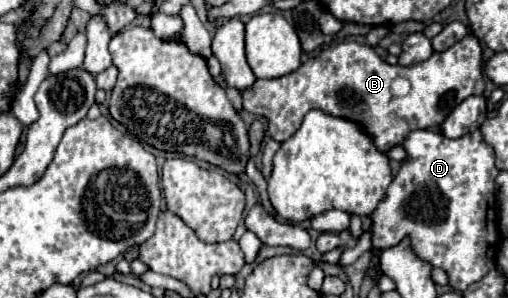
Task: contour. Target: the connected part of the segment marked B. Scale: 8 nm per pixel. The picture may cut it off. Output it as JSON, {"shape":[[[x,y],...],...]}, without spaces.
{"shape":[[[374,26],[366,37],[369,43],[360,44],[356,41],[348,40],[321,50],[319,56],[303,62],[295,72],[273,78],[273,80],[257,80],[251,90],[243,92],[243,110],[261,114],[267,118],[269,124],[269,134],[277,142],[289,140],[301,126],[305,114],[313,108],[319,108],[325,114],[337,116],[351,120],[357,124],[377,146],[379,152],[387,154],[393,146],[401,146],[411,130],[427,130],[433,126],[441,126],[447,114],[463,102],[467,96],[473,94],[483,94],[485,82],[483,82],[483,70],[481,70],[481,46],[475,36],[465,36],[461,42],[457,42],[453,48],[433,54],[431,58],[411,64],[411,66],[401,66],[399,64],[390,65],[380,56],[375,54],[376,38],[385,37],[390,33],[389,27]]]}

